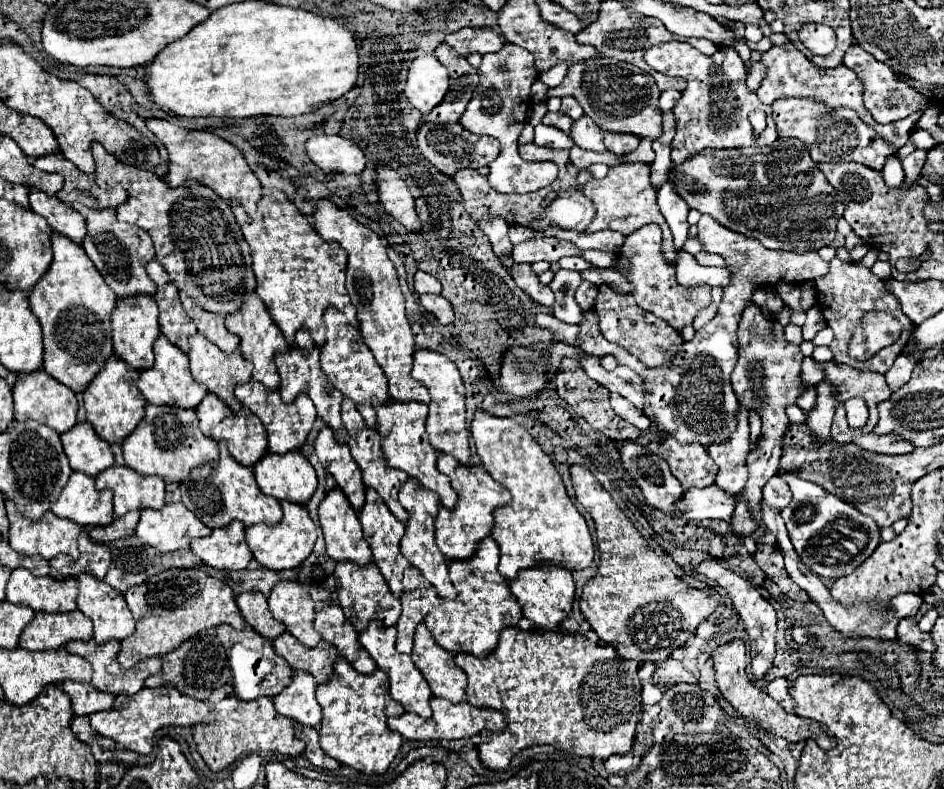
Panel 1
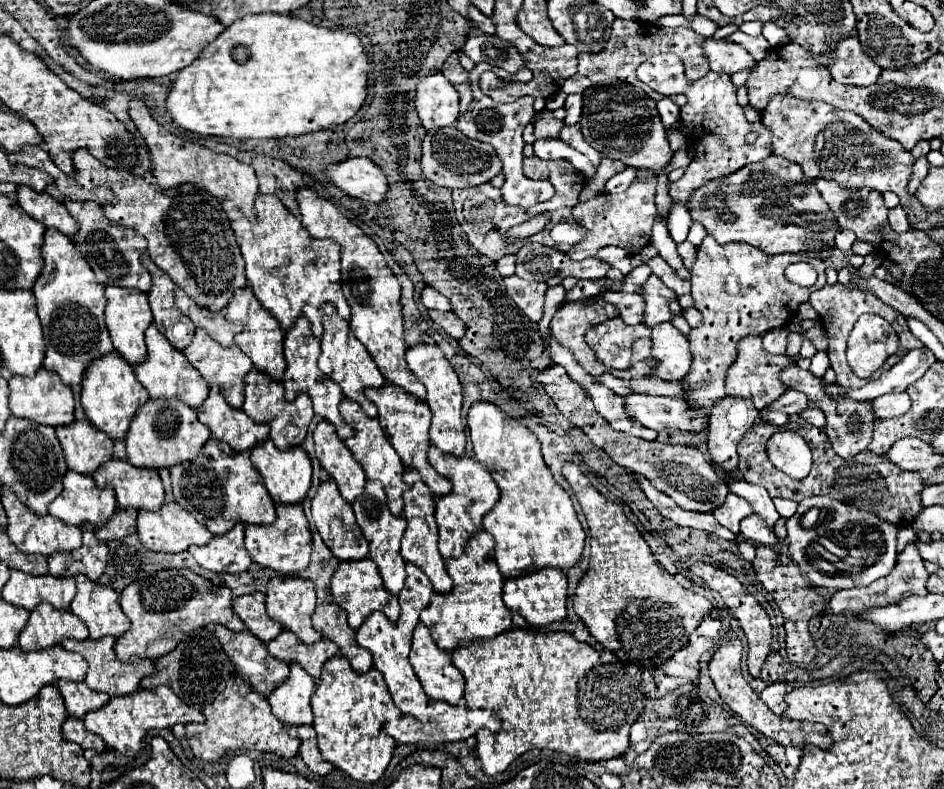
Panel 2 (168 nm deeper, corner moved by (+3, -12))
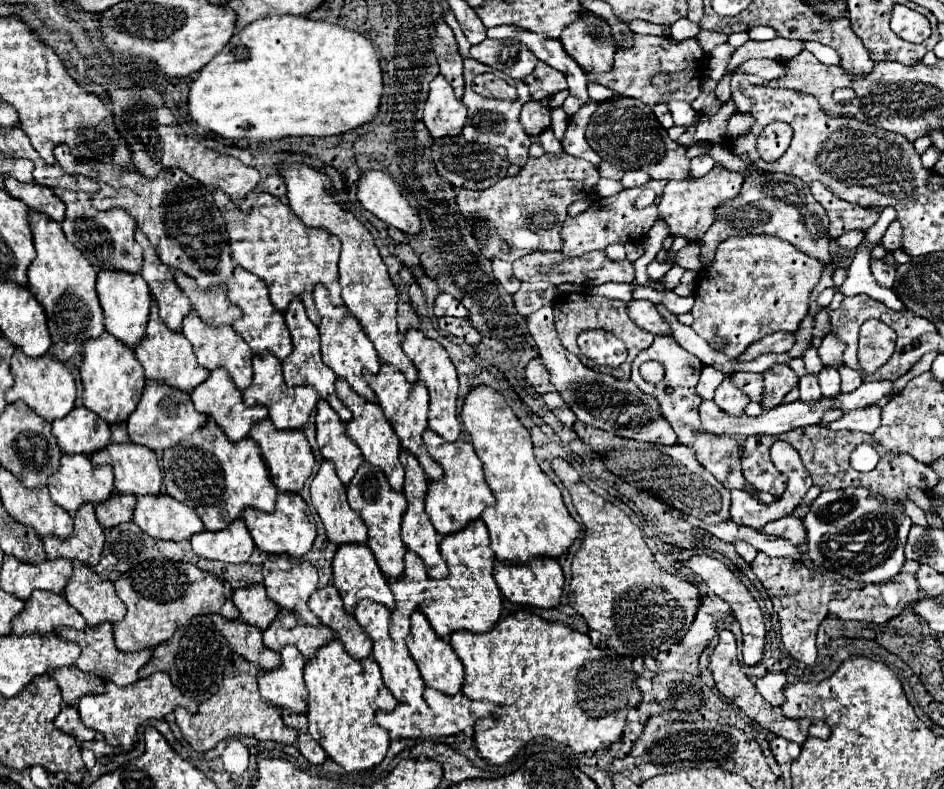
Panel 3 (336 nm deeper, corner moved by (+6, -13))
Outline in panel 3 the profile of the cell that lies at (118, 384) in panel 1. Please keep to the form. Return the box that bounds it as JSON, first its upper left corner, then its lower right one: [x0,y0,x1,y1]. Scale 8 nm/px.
[80,332,146,424]

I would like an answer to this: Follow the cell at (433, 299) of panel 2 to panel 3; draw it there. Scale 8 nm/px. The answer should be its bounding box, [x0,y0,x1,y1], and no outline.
[434,294,468,318]

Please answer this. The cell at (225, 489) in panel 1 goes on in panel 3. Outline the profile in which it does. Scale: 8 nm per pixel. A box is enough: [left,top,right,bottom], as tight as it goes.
[162,418,278,532]

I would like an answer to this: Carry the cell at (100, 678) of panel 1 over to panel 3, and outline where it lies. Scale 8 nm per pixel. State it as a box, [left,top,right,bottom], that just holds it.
[56,624,152,686]

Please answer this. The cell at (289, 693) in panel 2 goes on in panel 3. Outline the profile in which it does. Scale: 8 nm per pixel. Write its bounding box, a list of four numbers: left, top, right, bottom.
[258,646,308,714]

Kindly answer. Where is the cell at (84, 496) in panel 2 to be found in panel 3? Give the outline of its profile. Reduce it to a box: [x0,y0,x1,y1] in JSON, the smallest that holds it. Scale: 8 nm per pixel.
[48,456,114,514]

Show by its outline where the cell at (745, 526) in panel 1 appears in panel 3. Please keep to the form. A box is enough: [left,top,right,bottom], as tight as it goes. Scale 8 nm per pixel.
[758,516,804,544]

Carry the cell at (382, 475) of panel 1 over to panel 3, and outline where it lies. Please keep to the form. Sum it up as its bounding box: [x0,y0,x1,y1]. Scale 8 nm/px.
[336,380,404,492]

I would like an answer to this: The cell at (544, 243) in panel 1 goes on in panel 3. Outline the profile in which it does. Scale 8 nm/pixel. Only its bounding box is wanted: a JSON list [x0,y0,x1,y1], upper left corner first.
[514,250,634,286]

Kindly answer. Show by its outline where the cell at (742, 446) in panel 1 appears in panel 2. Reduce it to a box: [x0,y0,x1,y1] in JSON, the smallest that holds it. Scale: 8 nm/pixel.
[709,397,759,473]

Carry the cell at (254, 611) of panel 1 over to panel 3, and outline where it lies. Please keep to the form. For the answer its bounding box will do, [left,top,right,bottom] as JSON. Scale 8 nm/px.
[232,584,280,630]

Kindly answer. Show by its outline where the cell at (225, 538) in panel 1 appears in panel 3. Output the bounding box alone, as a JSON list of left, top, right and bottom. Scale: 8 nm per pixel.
[190,518,254,564]

